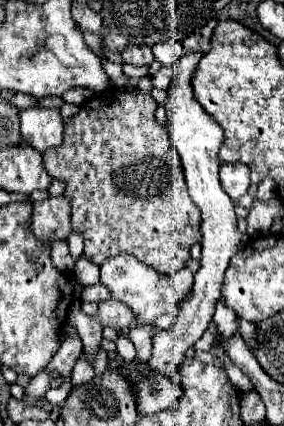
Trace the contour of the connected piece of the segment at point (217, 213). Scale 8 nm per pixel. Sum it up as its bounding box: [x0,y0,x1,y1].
[147,51,245,383]

